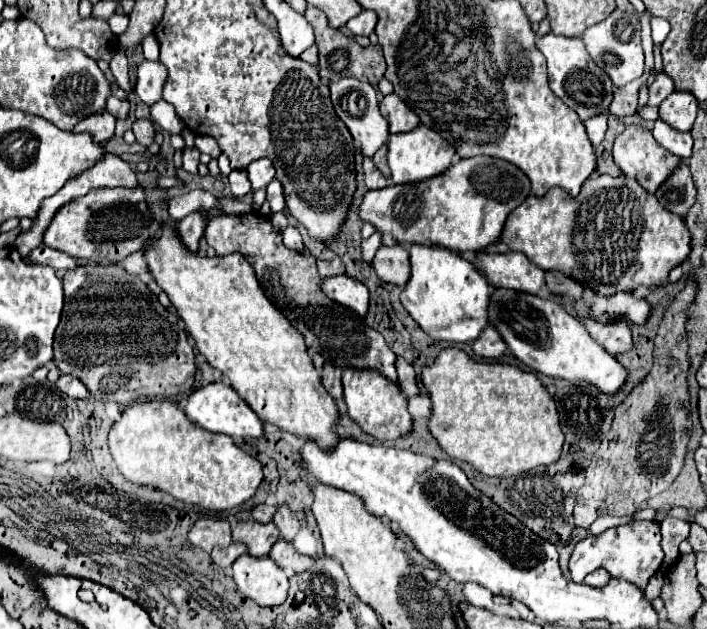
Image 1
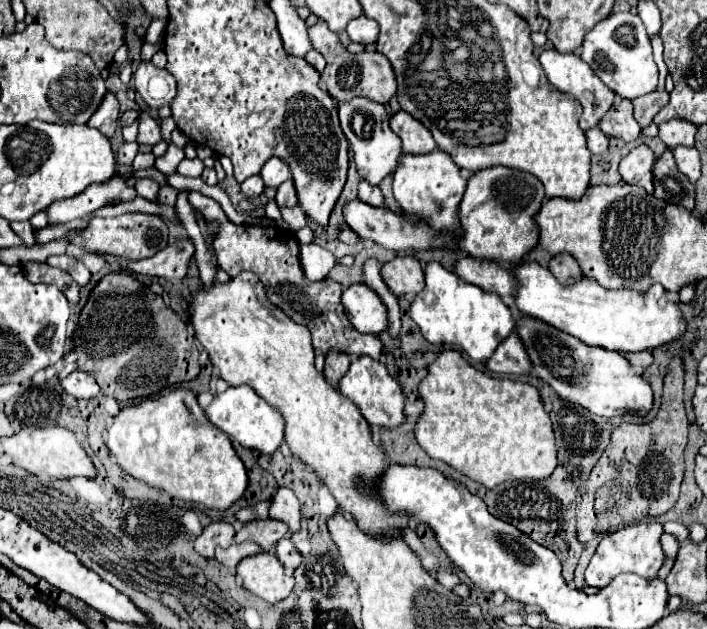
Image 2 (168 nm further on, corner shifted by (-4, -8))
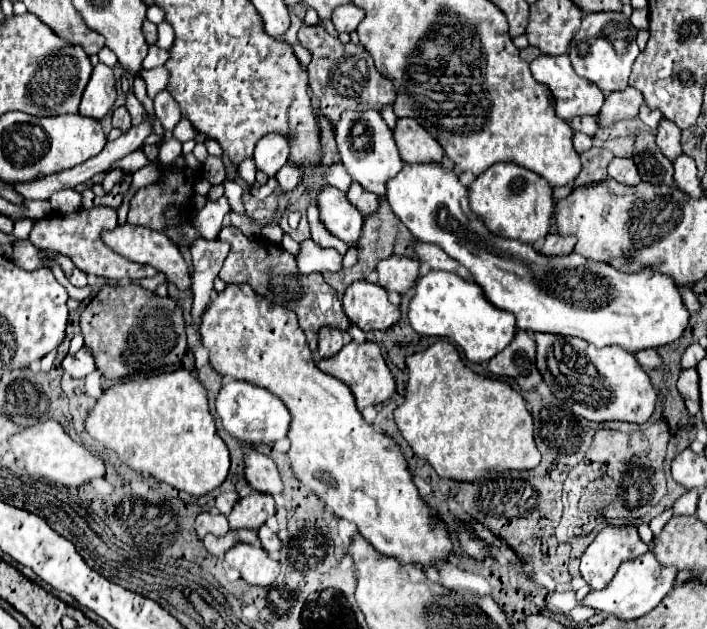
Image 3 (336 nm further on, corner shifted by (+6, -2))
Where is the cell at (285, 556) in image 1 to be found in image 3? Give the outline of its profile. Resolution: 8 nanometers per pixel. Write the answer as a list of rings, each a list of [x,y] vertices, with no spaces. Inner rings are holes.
[[[262,525],[262,529],[258,531],[260,535],[260,541],[262,541],[262,547],[268,551],[268,553],[276,553],[282,549],[282,541],[278,539],[276,533],[272,533],[266,525]]]

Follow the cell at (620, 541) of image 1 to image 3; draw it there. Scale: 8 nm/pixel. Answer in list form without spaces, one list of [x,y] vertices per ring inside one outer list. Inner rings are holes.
[[[608,525],[588,545],[580,561],[580,573],[592,589],[600,589],[614,577],[620,563],[640,557],[648,545],[640,539],[636,525]]]

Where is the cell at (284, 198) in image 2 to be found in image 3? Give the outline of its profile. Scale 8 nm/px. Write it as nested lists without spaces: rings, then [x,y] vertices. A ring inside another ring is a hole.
[[[286,163],[286,165],[276,173],[276,181],[278,181],[280,189],[282,189],[284,193],[288,193],[288,191],[292,191],[292,189],[296,189],[296,187],[300,185],[302,177],[300,177],[298,169],[294,169],[290,163]]]

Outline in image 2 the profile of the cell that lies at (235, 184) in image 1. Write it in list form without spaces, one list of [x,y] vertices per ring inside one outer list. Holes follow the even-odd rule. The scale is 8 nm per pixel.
[[[252,175],[242,183],[242,193],[246,197],[260,197],[262,191],[264,191],[264,183],[262,183],[260,175]]]

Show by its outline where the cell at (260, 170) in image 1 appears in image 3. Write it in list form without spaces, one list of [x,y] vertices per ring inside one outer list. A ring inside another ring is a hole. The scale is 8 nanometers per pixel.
[[[270,133],[262,137],[254,151],[256,169],[266,173],[268,177],[274,177],[280,167],[288,161],[288,141],[280,133]]]

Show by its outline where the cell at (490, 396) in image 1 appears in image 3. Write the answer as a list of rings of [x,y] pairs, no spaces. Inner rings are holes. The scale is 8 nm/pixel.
[[[436,341],[434,345],[430,345],[426,351],[420,351],[420,353],[414,353],[406,359],[406,367],[408,367],[408,385],[406,385],[406,401],[394,411],[394,421],[402,433],[402,437],[408,441],[408,445],[414,449],[414,453],[422,459],[426,459],[440,477],[448,477],[448,479],[456,479],[456,481],[474,481],[476,477],[482,477],[486,471],[495,470],[498,472],[516,470],[524,471],[524,469],[534,469],[538,467],[540,463],[540,451],[536,449],[536,443],[534,443],[534,419],[532,419],[532,413],[526,409],[526,401],[520,393],[516,393],[508,383],[500,381],[500,379],[492,379],[492,377],[484,377],[484,375],[478,375],[474,373],[472,369],[468,369],[462,361],[460,361],[460,355],[458,351],[454,349],[452,343],[448,341]]]

